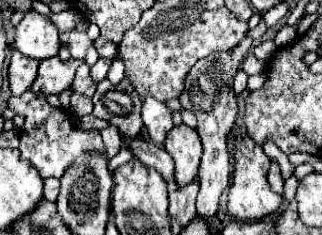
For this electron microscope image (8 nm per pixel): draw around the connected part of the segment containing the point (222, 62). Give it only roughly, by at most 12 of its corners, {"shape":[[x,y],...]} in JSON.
{"shape":[[253,40],[196,62],[178,96],[202,138],[202,218],[230,184],[234,76]]}

